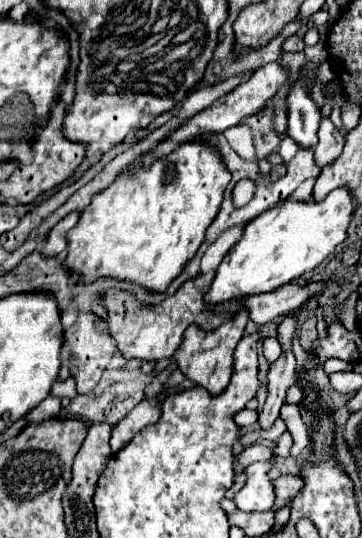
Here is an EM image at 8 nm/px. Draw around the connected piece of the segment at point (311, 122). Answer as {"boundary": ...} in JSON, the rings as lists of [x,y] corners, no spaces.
{"boundary":[[[305,61],[299,67],[299,77],[287,93],[289,105],[289,127],[287,135],[295,139],[301,147],[317,145],[317,127],[321,121],[321,109],[313,101],[311,93],[317,83],[317,71],[321,63]]]}

